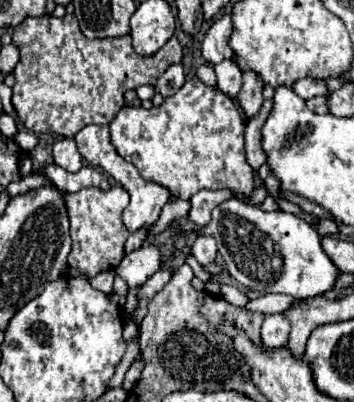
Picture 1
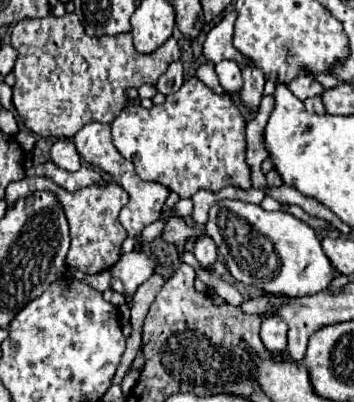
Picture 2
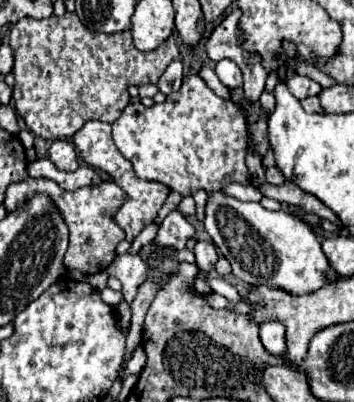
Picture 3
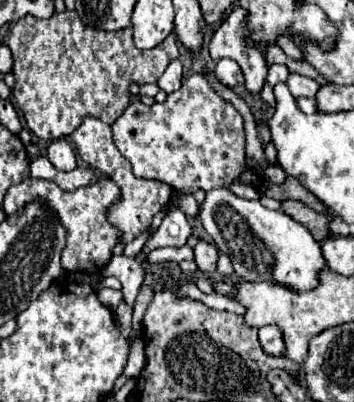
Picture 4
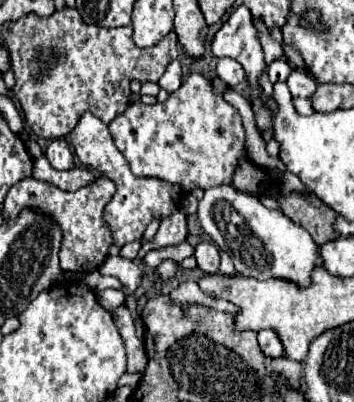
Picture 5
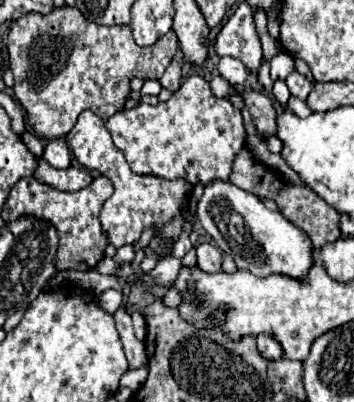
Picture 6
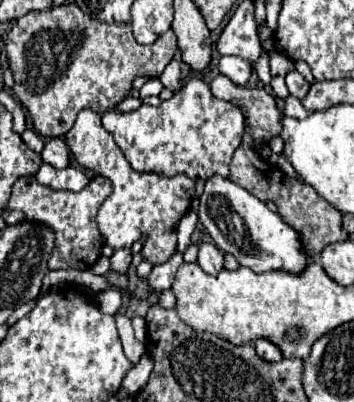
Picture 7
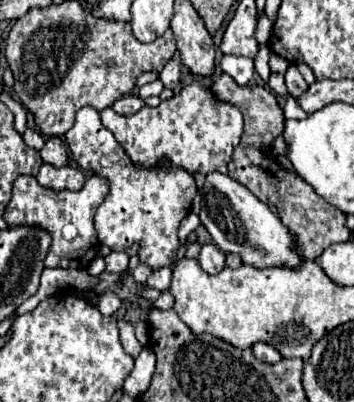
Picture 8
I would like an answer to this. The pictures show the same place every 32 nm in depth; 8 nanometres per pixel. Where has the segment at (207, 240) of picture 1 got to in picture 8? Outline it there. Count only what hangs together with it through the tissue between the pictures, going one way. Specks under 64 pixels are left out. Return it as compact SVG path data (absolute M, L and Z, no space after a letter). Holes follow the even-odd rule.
M204 244L200 250L200 256L198 256L202 270L208 274L218 274L224 268L224 260L226 260L226 254L220 252L220 248L216 248L216 244Z

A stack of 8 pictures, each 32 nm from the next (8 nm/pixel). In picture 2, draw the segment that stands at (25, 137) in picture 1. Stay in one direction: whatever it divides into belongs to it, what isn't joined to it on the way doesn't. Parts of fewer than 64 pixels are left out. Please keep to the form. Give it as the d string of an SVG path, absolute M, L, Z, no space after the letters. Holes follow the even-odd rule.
M22 130L22 132L16 134L16 142L18 142L26 152L30 152L30 150L34 148L34 144L36 144L36 136L34 136L32 132L28 132L28 130Z

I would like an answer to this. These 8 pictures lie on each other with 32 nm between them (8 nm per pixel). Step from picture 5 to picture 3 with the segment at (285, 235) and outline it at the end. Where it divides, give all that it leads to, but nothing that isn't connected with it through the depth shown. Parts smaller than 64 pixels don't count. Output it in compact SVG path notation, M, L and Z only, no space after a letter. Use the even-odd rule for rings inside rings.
M212 192L206 206L204 228L230 262L232 274L248 286L268 284L268 288L284 288L284 292L292 292L292 296L302 296L320 290L328 282L330 264L318 236L306 222L284 210L270 212L256 202L242 202L222 192Z

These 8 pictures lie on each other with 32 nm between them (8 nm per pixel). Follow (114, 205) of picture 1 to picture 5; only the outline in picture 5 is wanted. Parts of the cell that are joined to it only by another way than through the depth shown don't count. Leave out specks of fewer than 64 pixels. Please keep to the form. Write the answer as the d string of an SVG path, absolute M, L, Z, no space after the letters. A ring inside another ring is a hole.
M104 176L98 178L94 184L84 186L76 192L64 192L44 180L24 178L20 184L14 184L8 190L2 214L6 220L16 218L20 210L30 208L30 206L50 214L60 224L60 228L64 232L62 250L60 250L60 268L66 272L68 270L70 272L78 272L78 270L94 272L106 262L108 250L114 244L112 230L108 228L108 224L104 224L104 208L112 200L114 194L116 194L116 184L112 184L112 180L108 180Z

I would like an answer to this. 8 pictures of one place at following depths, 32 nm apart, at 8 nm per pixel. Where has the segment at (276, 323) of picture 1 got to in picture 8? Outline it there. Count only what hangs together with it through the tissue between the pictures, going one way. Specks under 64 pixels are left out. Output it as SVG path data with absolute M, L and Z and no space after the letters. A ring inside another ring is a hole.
M256 342L252 350L254 350L254 356L266 364L276 364L282 358L280 352L276 352L276 348L272 348L270 344L264 344L264 342Z

